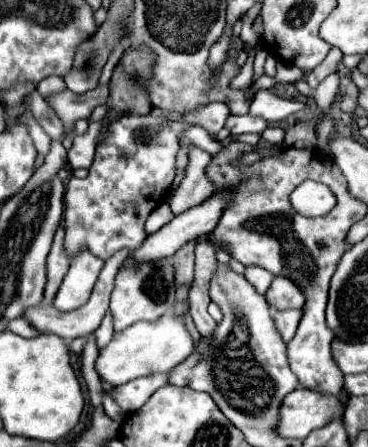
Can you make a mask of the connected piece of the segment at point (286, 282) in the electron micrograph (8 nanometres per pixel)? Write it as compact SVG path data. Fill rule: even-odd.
M274 277L272 285L266 293L266 299L268 299L270 307L276 311L304 305L304 293L288 277Z

